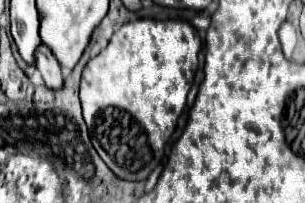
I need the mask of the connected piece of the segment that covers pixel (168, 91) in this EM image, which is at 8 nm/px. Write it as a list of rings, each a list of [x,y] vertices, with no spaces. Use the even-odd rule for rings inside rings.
[[[136,19],[122,25],[112,35],[106,49],[100,51],[96,57],[92,57],[84,67],[82,85],[80,85],[84,121],[88,125],[94,149],[120,179],[142,181],[160,163],[164,155],[164,145],[170,139],[174,125],[186,107],[186,97],[194,73],[198,69],[200,47],[202,41],[198,37],[198,31],[186,21]]]

